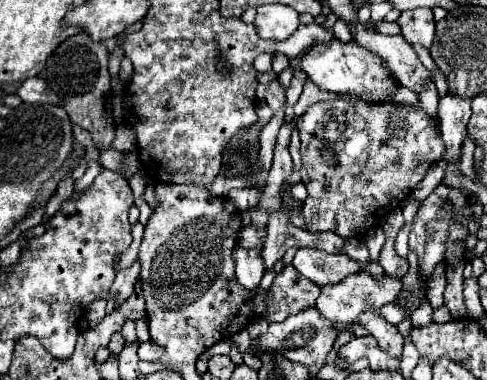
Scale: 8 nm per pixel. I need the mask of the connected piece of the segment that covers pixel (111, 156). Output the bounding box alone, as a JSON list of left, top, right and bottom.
[100,151,120,171]

